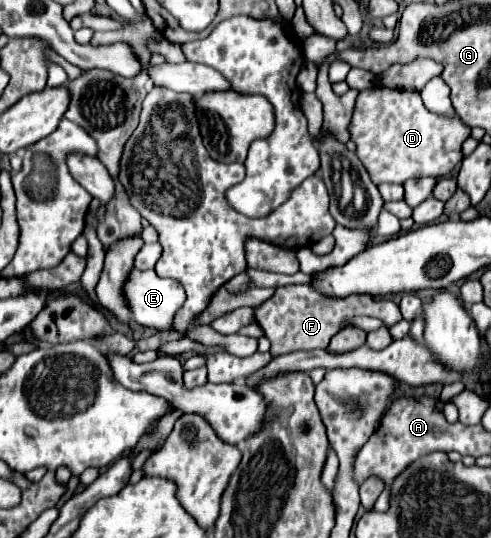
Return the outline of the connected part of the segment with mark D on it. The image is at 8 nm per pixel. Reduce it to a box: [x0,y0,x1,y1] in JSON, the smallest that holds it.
[348,86,470,186]

